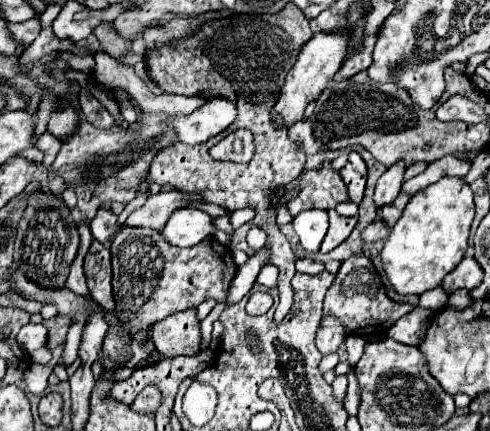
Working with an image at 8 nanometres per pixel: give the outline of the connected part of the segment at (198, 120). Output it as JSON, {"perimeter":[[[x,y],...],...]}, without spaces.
{"perimeter":[[[211,98],[191,114],[169,116],[167,124],[175,130],[177,138],[189,146],[209,140],[223,132],[235,120],[235,104],[227,98]]]}

